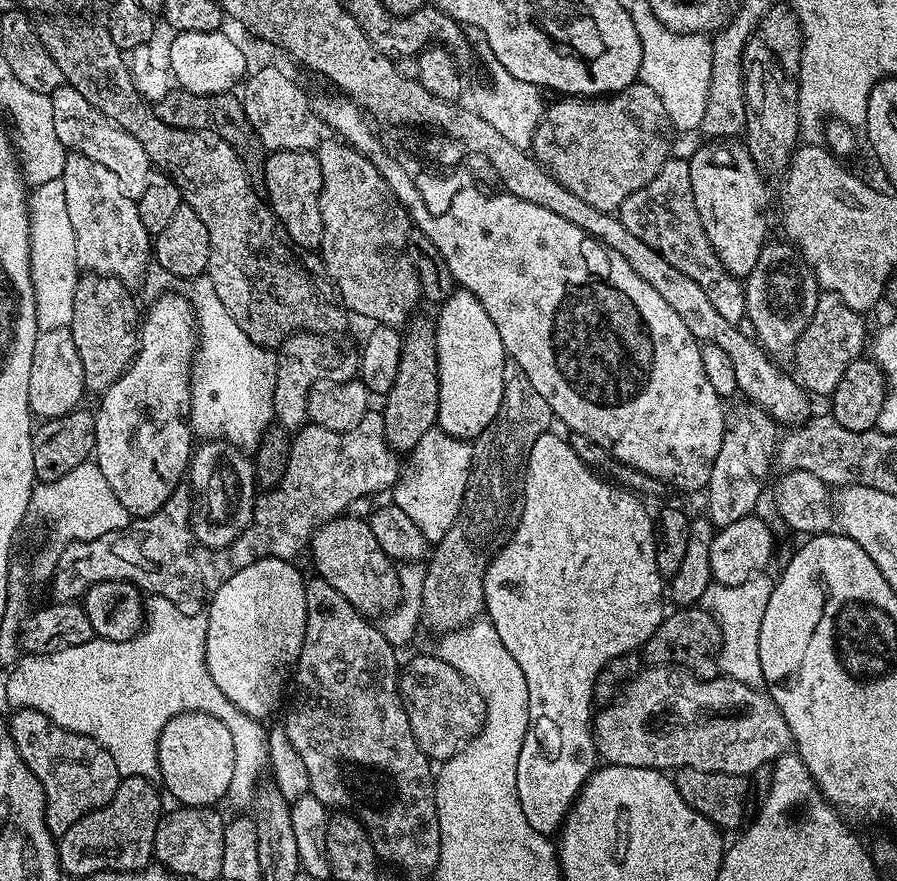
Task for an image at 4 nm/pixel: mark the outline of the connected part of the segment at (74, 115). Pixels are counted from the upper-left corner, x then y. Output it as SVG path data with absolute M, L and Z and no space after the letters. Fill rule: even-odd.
M61 84L58 90L51 95L54 106L54 134L58 136L58 142L64 144L65 149L75 150L86 158L94 158L94 162L102 162L114 178L118 178L118 186L132 200L140 200L142 193L146 191L146 182L154 165L146 150L142 150L142 142L134 138L126 130L122 130L119 124L113 120L107 120L78 90L71 88L69 84Z

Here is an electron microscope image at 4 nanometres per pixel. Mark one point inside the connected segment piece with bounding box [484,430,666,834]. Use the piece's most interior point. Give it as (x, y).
(577, 585)

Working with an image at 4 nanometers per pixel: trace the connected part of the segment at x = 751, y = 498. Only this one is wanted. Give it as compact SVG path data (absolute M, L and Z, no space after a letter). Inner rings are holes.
M743 402L727 413L724 422L724 441L718 458L710 470L710 482L706 489L708 509L706 515L713 525L723 526L738 522L738 518L751 516L757 511L763 480L768 476L768 463L773 463L774 449L778 444L778 425L761 408L751 402Z

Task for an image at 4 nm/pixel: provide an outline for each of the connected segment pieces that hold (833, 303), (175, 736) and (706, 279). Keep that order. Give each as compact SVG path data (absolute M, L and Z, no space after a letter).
M821 291L818 306L794 349L794 375L813 397L831 397L838 382L842 381L846 368L855 360L861 359L863 352L860 351L864 348L864 320L865 317L846 306L842 298L838 298L838 294Z
M181 712L179 716L170 718L170 722L166 722L158 738L158 766L163 787L166 792L168 787L168 792L176 799L177 805L206 808L219 805L219 800L223 801L227 797L230 778L234 774L233 743L226 725L205 712Z
M668 159L662 170L658 170L658 174L654 174L654 178L642 186L642 190L634 190L634 194L622 202L618 215L630 234L642 238L646 246L658 250L658 254L662 254L670 266L694 278L694 282L706 290L706 298L710 298L714 310L718 310L726 322L739 325L748 311L744 301L744 284L726 270L712 248L706 230L702 230L702 218L698 218L698 206L690 186L690 166L687 159L676 159Z

